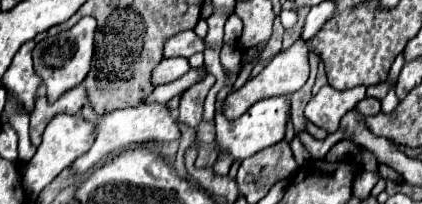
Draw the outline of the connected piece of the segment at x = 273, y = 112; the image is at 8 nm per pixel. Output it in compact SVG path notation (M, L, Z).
M277 96L277 98L265 98L253 104L241 118L227 120L221 112L223 102L215 102L215 116L217 116L217 144L219 152L227 152L233 156L233 160L245 160L253 154L257 154L263 148L269 148L283 140L285 128L289 122L289 108L291 98L289 96Z

